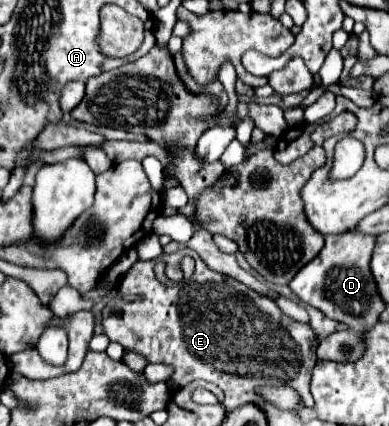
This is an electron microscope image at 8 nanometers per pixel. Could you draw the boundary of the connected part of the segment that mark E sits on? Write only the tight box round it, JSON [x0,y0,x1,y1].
[103,255,317,409]

